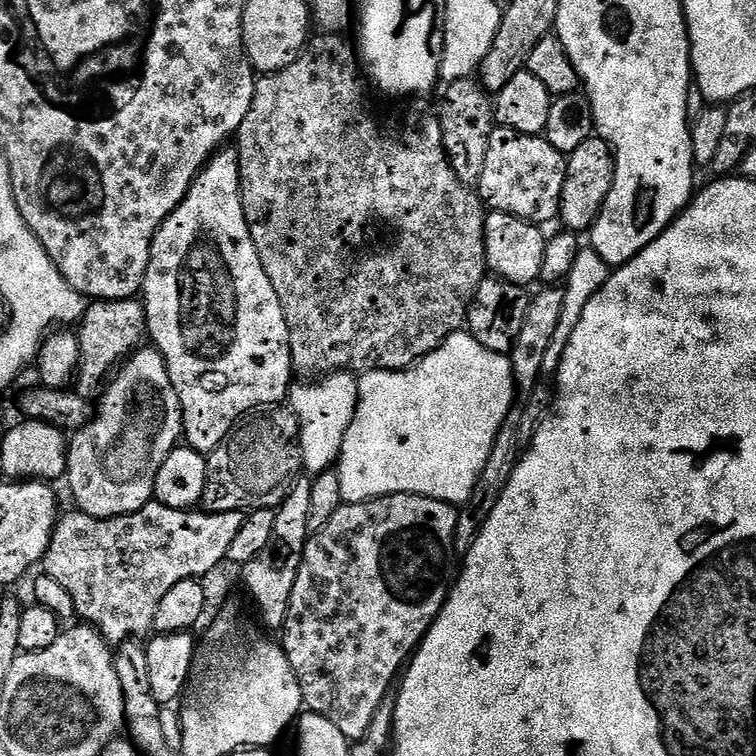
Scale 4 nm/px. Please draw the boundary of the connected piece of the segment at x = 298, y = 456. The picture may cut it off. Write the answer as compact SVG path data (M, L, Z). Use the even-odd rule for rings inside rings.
M265 406L257 411L250 412L246 416L241 416L236 424L228 433L228 439L223 440L213 452L207 453L208 477L206 478L206 486L204 487L204 498L202 501L203 511L206 512L257 512L260 508L277 509L286 498L286 494L290 494L290 490L301 479L302 469L304 467L304 459L302 458L302 450L300 449L300 423L298 418L288 406Z

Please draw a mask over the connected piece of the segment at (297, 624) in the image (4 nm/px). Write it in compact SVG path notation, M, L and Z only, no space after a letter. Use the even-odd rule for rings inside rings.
M403 492L393 496L377 496L375 500L365 500L363 504L343 503L334 514L334 518L330 518L330 522L322 526L322 530L311 533L308 537L306 550L302 554L302 566L298 570L298 578L294 578L294 590L290 594L290 606L282 629L282 647L286 658L290 658L290 666L298 678L298 686L304 695L304 708L318 712L330 722L334 722L334 726L338 726L338 730L342 730L342 734L350 742L360 742L368 735L374 722L374 714L378 714L378 710L389 699L402 669L448 600L448 593L454 583L452 559L457 559L458 556L456 527L459 517L455 504Z

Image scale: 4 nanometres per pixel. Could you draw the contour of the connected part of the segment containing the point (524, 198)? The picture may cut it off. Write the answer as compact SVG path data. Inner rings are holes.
M496 126L490 134L490 150L486 150L486 167L482 170L478 195L491 211L505 212L530 224L544 226L547 220L555 221L560 215L567 169L565 153L554 150L543 135L524 136Z

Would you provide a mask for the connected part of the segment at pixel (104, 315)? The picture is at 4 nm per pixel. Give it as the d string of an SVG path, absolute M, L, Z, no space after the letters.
M139 299L97 300L84 309L84 319L79 321L80 366L74 377L74 390L82 398L95 401L103 396L110 377L118 365L127 360L146 340L144 305Z

